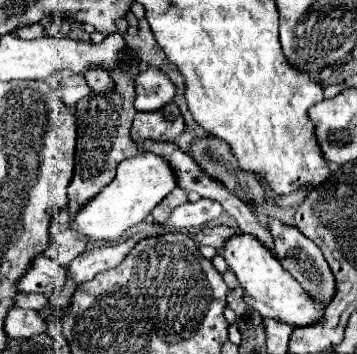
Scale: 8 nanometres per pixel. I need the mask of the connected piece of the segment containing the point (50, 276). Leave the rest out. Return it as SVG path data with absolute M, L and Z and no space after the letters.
M42 254L32 262L28 272L22 276L18 288L20 292L40 292L50 298L58 288L62 288L64 280L66 270L56 260Z

